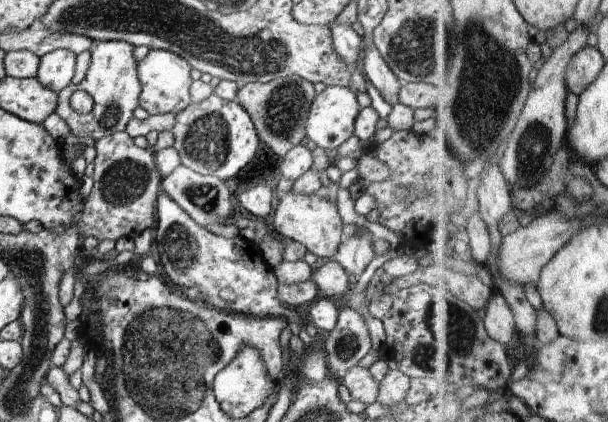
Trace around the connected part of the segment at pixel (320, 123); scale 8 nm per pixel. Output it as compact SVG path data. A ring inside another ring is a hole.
M330 85L314 97L308 120L306 120L306 138L311 146L320 146L327 150L337 149L343 142L354 135L354 123L361 107L356 94L348 87Z

